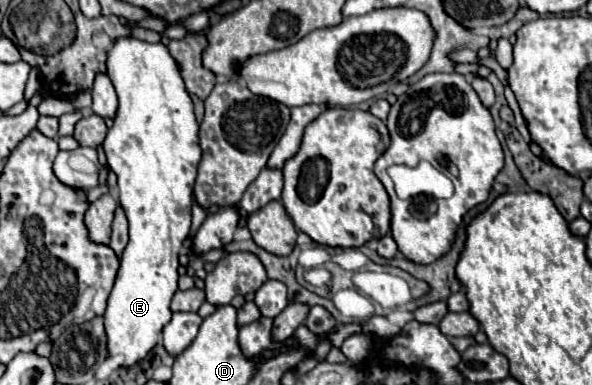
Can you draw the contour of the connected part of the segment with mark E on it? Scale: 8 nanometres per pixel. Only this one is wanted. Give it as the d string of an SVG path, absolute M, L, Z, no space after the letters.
M117 37L107 53L107 75L115 85L119 109L115 123L103 143L107 163L119 181L119 203L129 219L129 243L121 257L115 287L107 301L105 329L109 337L109 355L121 353L125 367L145 359L157 343L157 335L171 321L171 297L177 291L179 251L191 231L191 193L199 163L199 139L193 103L175 59L163 43L145 43L135 37Z

